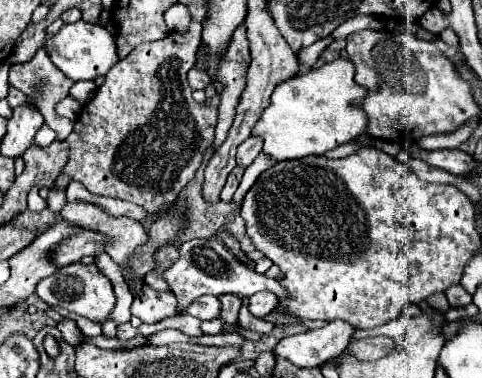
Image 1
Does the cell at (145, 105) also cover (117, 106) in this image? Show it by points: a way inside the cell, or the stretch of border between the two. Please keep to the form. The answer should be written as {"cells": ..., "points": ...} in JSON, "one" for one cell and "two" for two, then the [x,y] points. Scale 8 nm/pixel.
{"cells":"one","points":[[132,102]]}

